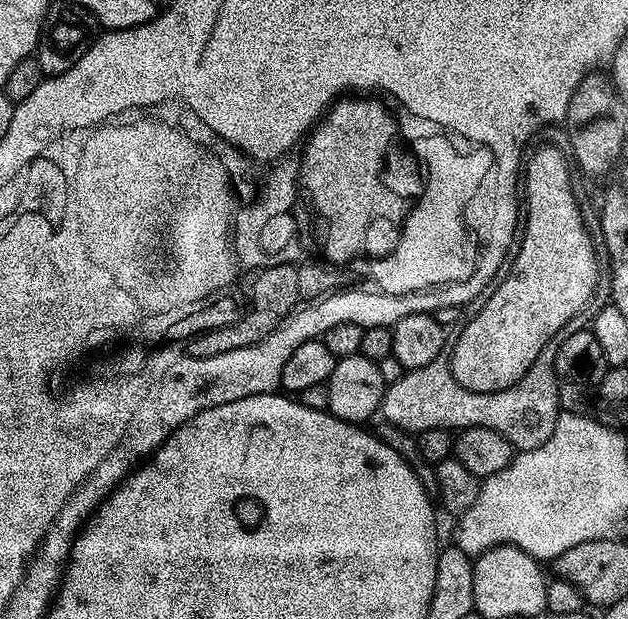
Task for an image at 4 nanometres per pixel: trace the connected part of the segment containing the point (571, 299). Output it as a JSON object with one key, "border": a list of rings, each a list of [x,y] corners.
{"border":[[[541,148],[530,160],[528,157],[523,168],[523,196],[529,199],[529,205],[523,208],[524,232],[519,252],[512,257],[510,273],[499,290],[488,299],[483,310],[467,322],[465,331],[454,342],[451,367],[459,386],[469,392],[508,392],[516,389],[520,385],[517,383],[532,373],[533,363],[542,359],[544,352],[541,351],[568,329],[571,318],[579,314],[579,306],[591,298],[591,290],[595,290],[597,285],[594,240],[585,229],[579,196],[573,193],[573,184],[569,181],[570,161],[562,152],[557,148]]]}

